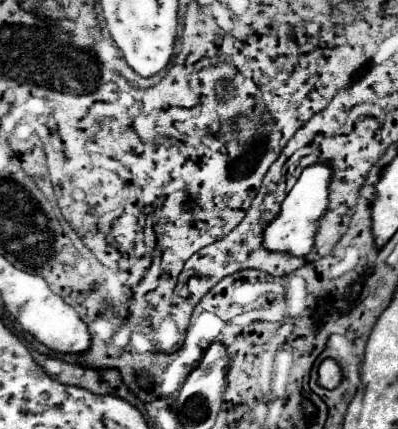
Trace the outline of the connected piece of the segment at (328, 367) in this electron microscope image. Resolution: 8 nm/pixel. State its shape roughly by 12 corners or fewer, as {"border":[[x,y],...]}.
{"border":[[333,358],[317,368],[317,384],[333,390],[341,384],[343,372]]}

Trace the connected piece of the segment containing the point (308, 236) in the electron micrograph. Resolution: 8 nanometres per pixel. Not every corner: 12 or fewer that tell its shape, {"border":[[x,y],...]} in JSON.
{"border":[[307,166],[263,230],[263,248],[307,256],[333,168]]}

